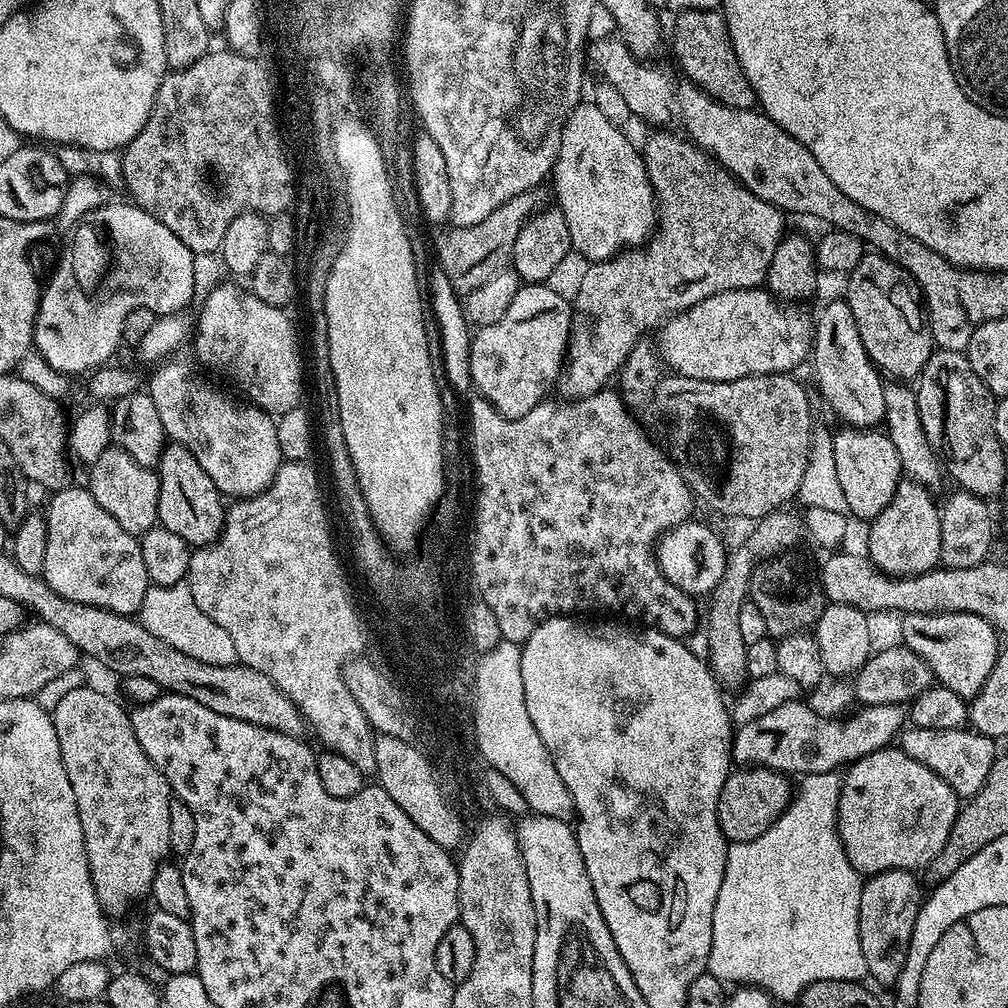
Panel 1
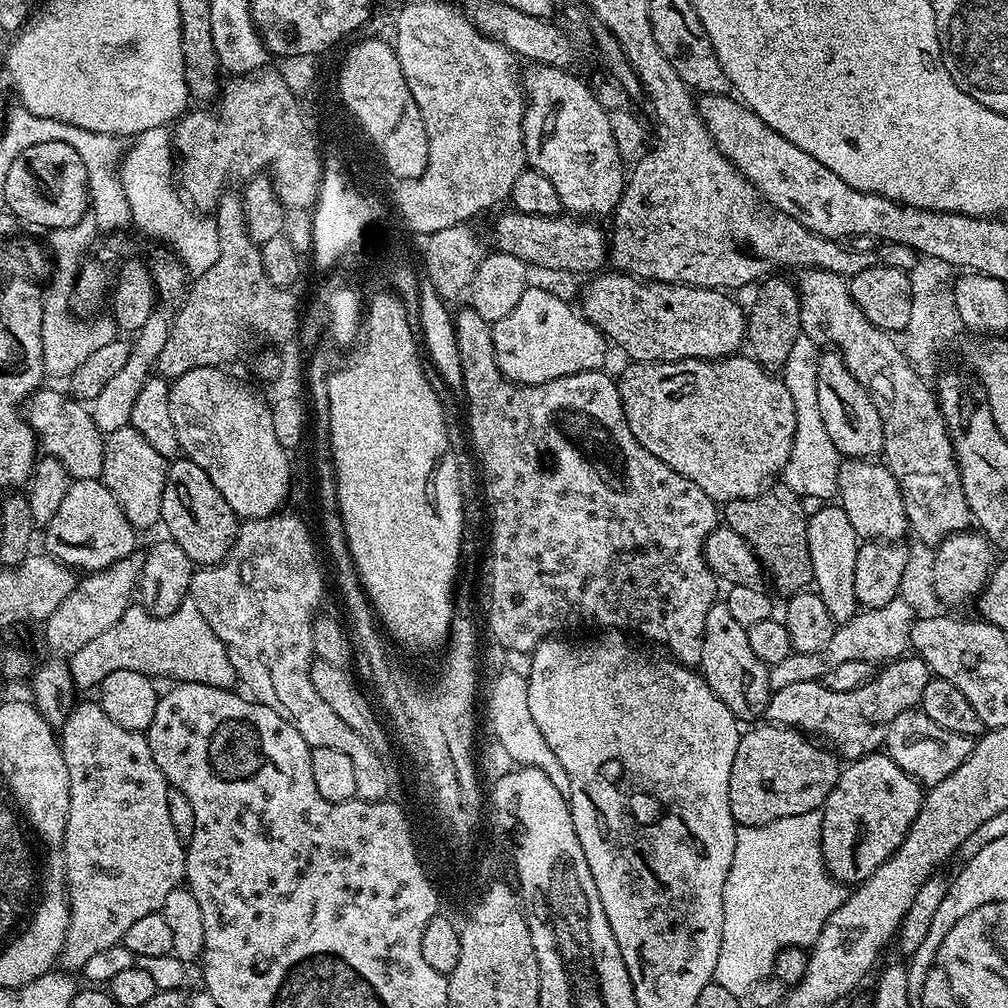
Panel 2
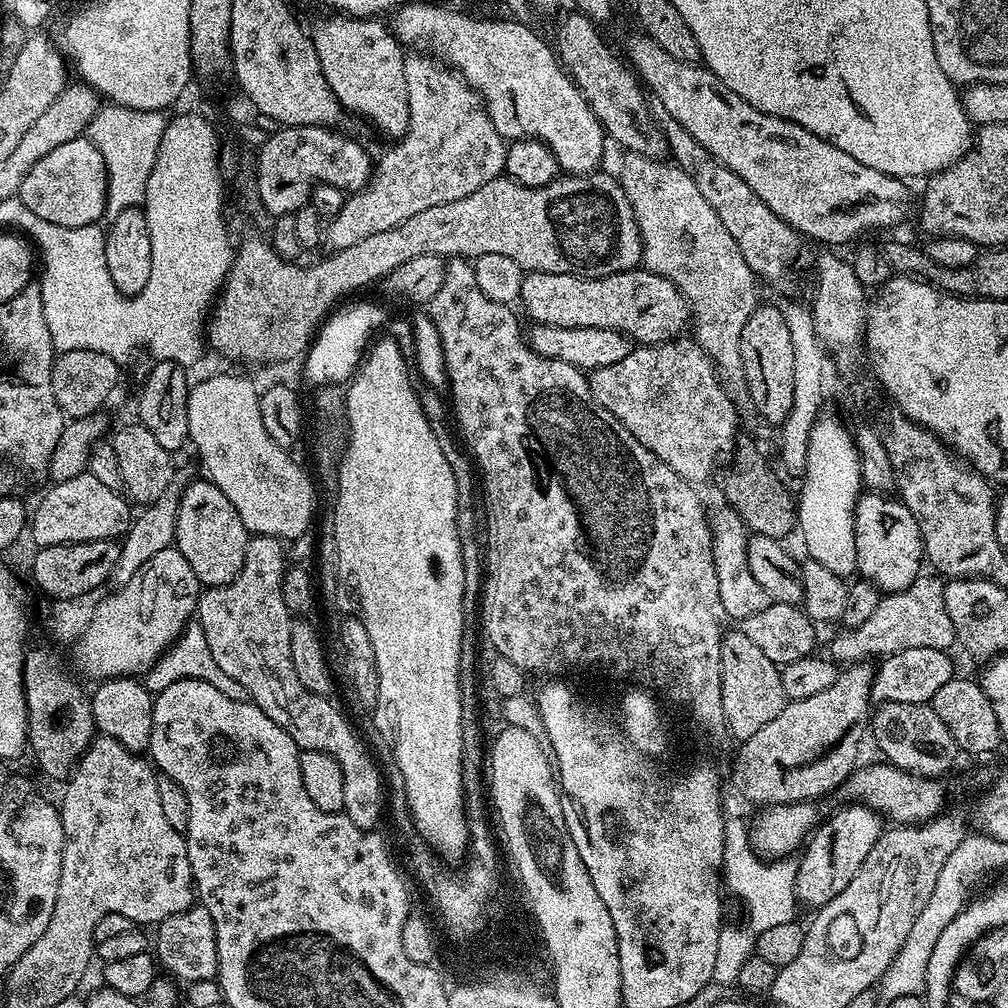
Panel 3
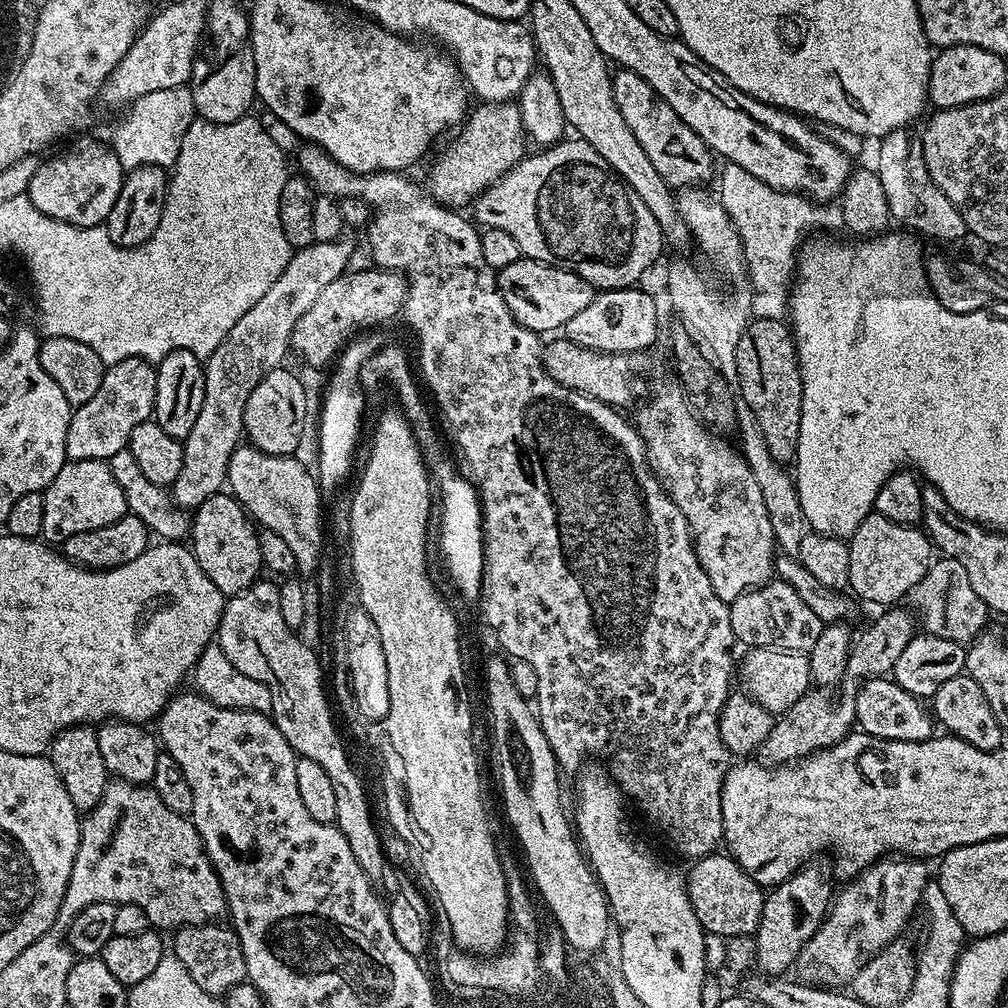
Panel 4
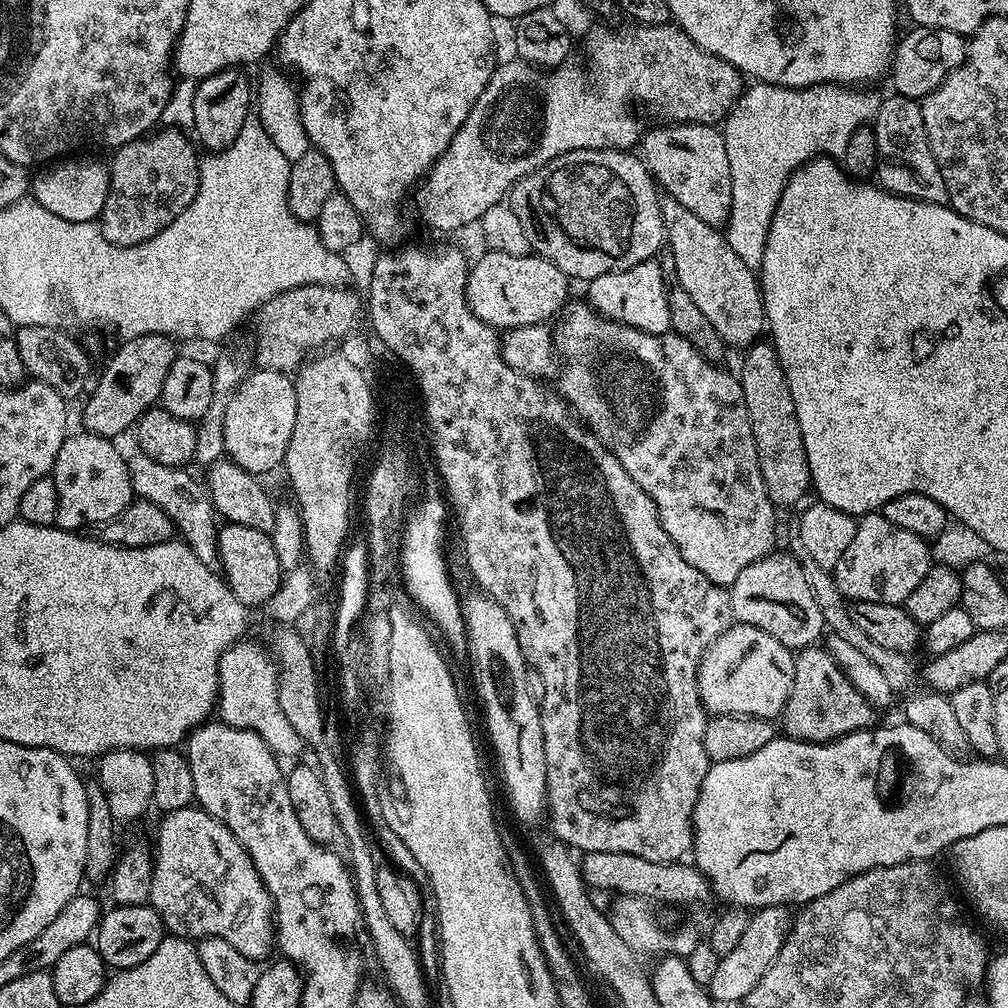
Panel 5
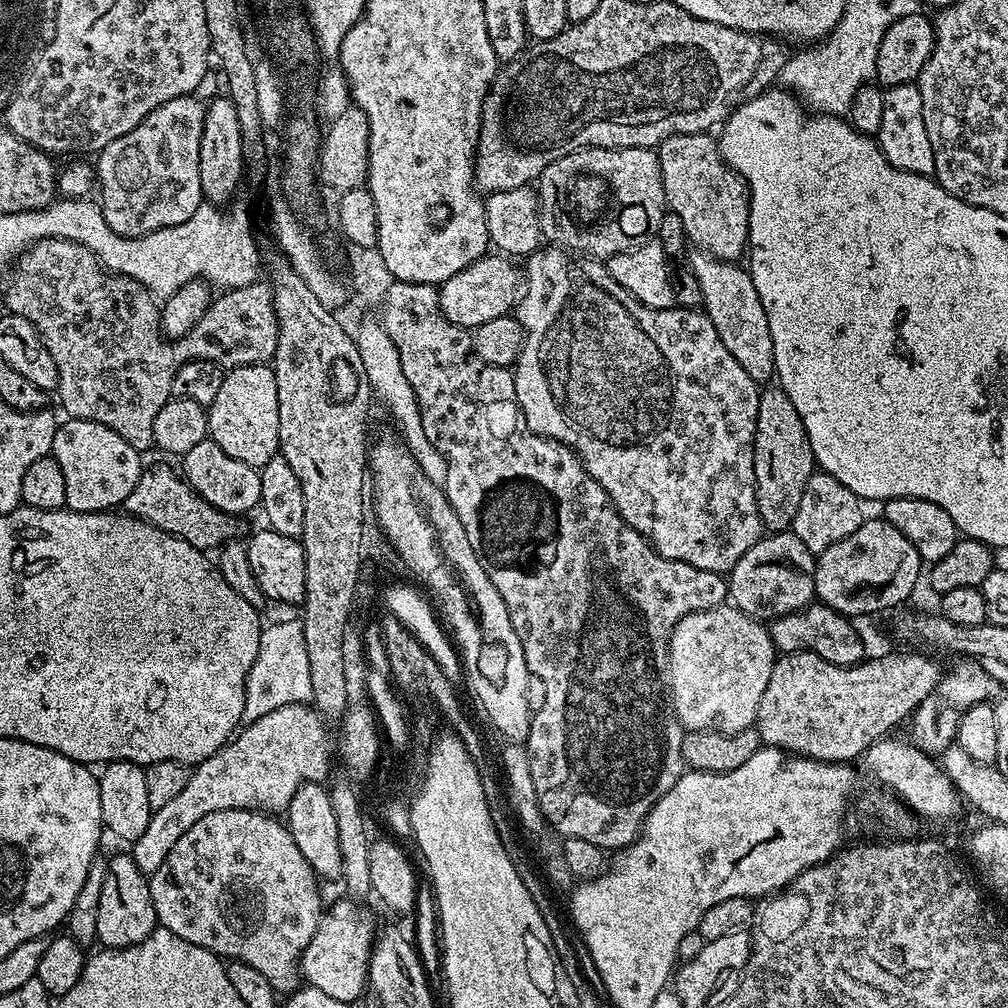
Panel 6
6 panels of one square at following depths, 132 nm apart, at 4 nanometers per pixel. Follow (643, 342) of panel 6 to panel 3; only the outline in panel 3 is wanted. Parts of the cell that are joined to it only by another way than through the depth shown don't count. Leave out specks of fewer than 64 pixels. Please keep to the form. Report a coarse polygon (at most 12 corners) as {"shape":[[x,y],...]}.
{"shape":[[736,511],[711,513],[714,574],[729,621],[772,603],[746,562]]}

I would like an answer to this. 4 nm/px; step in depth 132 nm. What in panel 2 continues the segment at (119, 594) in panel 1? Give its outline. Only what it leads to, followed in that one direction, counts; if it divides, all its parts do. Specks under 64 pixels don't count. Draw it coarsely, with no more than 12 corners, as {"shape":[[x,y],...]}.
{"shape":[[103,479],[73,480],[43,551],[84,574],[138,548]]}

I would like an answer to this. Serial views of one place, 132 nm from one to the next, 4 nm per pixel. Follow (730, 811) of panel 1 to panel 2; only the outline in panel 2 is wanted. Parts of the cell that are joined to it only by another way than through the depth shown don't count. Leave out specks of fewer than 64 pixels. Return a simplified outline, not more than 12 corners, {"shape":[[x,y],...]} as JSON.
{"shape":[[771,722],[730,766],[737,825],[823,809],[837,753]]}

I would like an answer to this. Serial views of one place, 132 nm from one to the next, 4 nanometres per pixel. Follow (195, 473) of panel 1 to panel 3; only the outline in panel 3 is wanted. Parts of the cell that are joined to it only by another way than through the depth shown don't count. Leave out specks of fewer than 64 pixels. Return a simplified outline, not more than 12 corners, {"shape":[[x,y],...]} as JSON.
{"shape":[[201,478],[183,485],[174,546],[201,585],[242,570],[248,525]]}

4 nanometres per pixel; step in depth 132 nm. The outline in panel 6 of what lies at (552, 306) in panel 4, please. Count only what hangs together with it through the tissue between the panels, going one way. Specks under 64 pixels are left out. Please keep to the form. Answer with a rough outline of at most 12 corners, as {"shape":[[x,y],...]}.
{"shape":[[489,254],[439,285],[440,313],[469,330],[509,315],[521,269]]}

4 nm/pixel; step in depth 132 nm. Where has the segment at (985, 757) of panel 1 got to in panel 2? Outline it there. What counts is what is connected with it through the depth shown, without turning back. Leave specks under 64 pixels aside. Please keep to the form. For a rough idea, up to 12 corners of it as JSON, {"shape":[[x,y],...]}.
{"shape":[[919,707],[888,724],[887,756],[924,786],[972,753]]}

